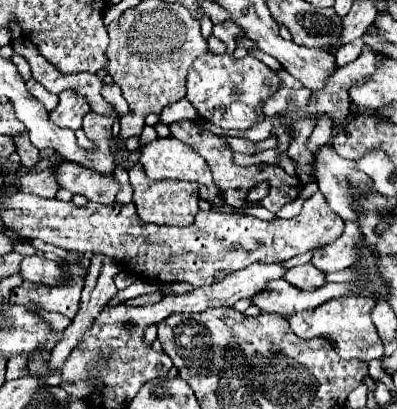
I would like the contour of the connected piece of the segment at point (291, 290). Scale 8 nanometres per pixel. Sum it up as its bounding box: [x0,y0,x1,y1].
[252,279,364,317]

